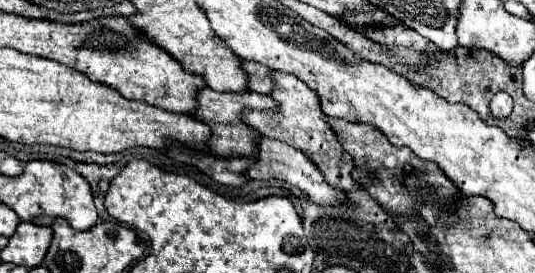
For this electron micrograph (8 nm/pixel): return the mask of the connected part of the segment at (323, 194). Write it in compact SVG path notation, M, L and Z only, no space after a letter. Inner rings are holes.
M263 135L259 137L257 161L249 169L245 169L245 175L249 179L269 179L269 177L273 177L273 179L287 181L287 183L299 187L307 197L311 197L311 201L315 201L319 205L341 205L345 201L345 193L341 189L335 189L335 187L327 185L325 179L321 177L321 171L315 165L311 165L309 159L301 151L297 151L297 149L293 149L293 147L281 143L281 141L263 137Z

